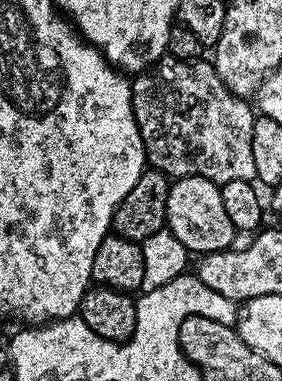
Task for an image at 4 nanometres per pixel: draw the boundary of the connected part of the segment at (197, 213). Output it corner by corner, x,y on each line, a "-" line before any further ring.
203,176
183,177
170,183
165,223
168,231
173,232
175,238
179,238
179,242
183,242
183,246
193,254
226,251
235,237
231,218
227,218
227,209
223,206
220,187

